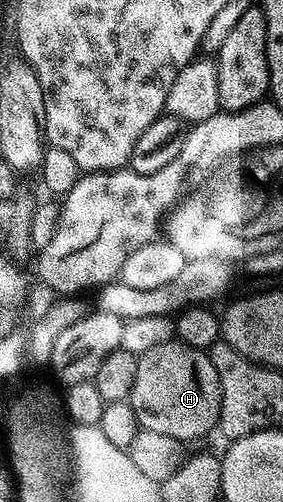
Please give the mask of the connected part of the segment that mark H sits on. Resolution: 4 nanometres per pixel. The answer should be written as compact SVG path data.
M176 340L139 355L137 377L129 401L133 412L137 412L137 420L142 429L173 436L185 444L191 444L194 438L205 437L210 430L214 431L218 427L221 412L221 384L217 368L213 368L211 363L210 353Z

